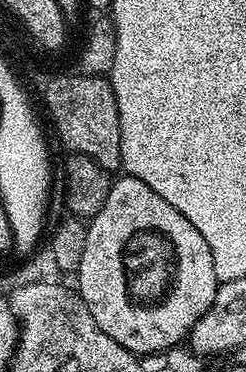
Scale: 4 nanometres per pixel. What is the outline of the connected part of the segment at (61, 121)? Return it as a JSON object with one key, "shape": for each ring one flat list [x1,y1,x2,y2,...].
{"shape":[[74,71,52,78,44,86,45,109,53,120,57,137,69,153,82,153,110,171,121,169,121,136,119,135,119,107,108,76]]}

